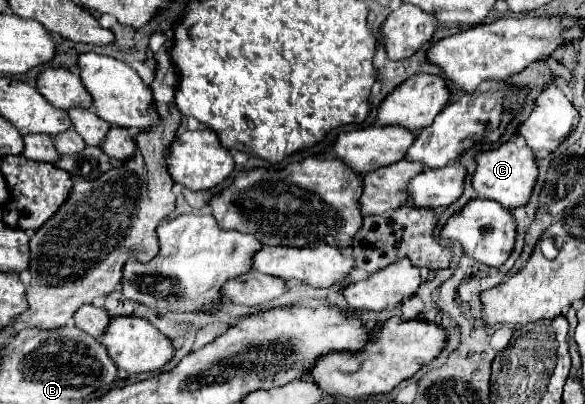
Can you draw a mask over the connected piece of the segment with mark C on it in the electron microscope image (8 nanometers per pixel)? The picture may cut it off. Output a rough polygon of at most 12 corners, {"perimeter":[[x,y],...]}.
{"perimeter":[[512,141],[478,155],[472,185],[506,209],[528,205],[538,163]]}

